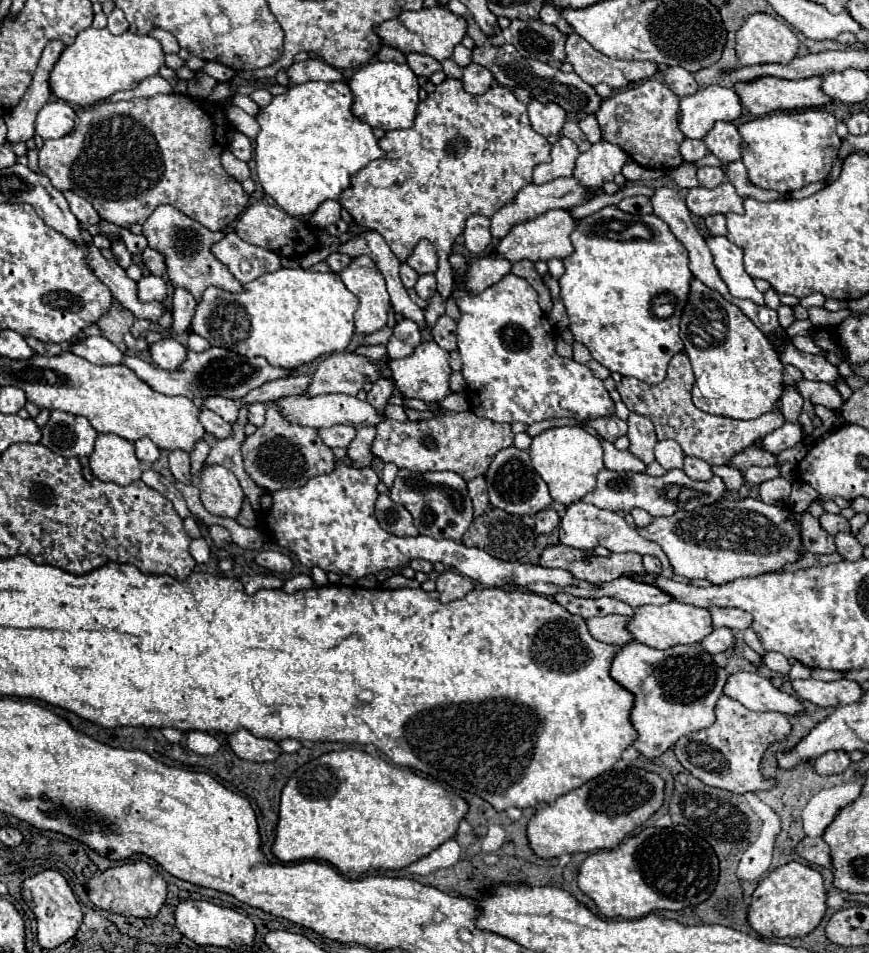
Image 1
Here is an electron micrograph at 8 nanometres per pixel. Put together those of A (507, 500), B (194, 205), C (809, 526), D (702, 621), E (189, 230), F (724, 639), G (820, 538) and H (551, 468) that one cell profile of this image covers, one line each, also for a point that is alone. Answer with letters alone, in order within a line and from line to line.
A
B
C G
D
E
F
H

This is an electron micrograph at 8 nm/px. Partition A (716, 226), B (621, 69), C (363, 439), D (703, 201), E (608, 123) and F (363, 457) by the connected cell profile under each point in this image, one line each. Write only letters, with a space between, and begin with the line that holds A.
A
B
C F
D
E

